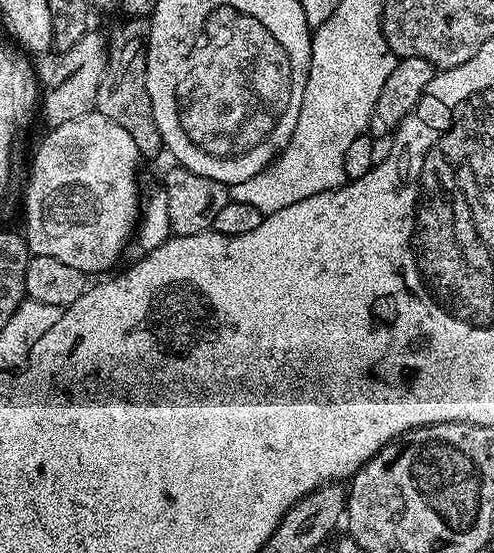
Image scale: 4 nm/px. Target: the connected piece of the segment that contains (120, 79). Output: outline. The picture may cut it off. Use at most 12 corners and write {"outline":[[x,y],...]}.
{"outline":[[149,23],[108,38],[96,112],[119,123],[142,158],[163,146],[145,51]]}

